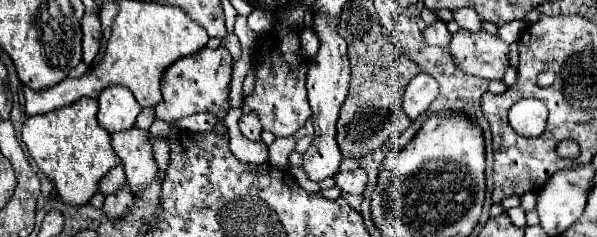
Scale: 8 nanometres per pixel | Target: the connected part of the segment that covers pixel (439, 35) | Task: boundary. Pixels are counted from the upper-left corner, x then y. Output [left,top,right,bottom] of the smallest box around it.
[424,21,450,47]

